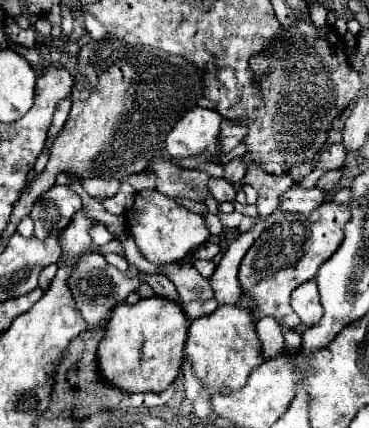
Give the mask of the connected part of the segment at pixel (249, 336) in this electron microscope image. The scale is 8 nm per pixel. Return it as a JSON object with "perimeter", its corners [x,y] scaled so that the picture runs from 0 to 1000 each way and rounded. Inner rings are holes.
{"perimeter":[[[623,710],[591,715],[575,734],[520,748],[509,766],[499,827],[520,846],[531,874],[564,902],[569,921],[612,902],[629,911],[650,911],[667,897],[672,874],[715,846],[683,734],[667,720]]]}

